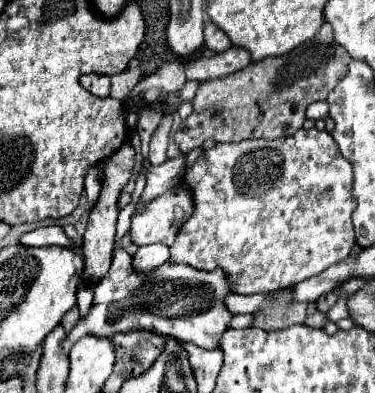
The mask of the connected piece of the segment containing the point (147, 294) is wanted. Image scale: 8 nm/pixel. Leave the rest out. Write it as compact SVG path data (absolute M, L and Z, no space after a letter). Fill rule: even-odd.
M143 165L140 167L136 185L129 205L121 209L118 215L115 235L115 257L103 279L95 283L93 305L85 317L81 317L75 327L67 333L61 343L63 353L69 353L71 347L85 335L113 337L123 331L151 331L159 335L171 335L175 339L191 341L203 349L217 349L223 331L229 329L233 313L225 305L225 297L233 293L231 283L223 271L199 271L187 265L177 265L165 261L149 273L139 273L133 267L133 257L127 255L121 246L121 238L129 231L131 217L138 203L146 178Z

